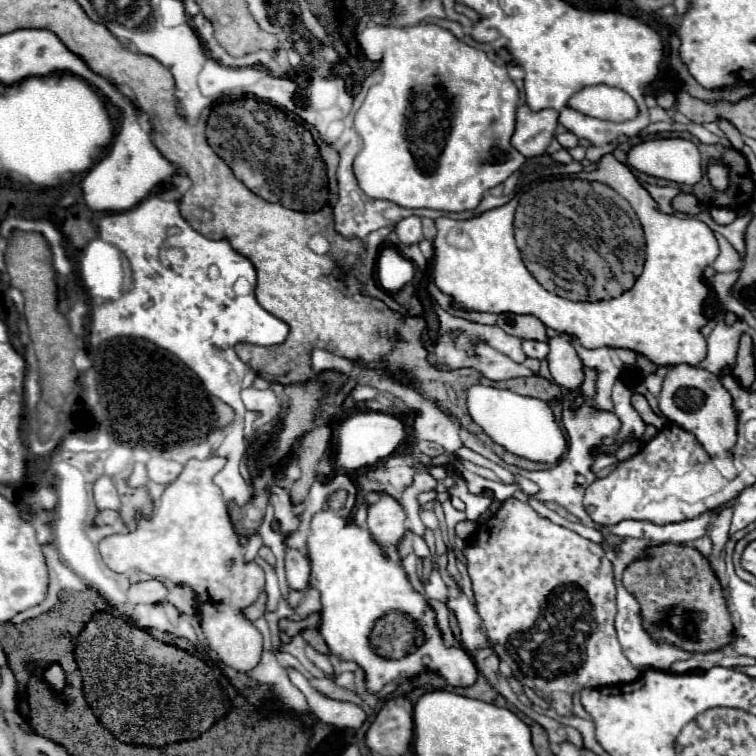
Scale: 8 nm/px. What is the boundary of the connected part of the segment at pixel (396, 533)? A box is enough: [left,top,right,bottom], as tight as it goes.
[367,494,405,548]

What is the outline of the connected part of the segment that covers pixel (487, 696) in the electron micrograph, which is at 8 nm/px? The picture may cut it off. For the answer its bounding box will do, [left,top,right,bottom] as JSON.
[455,674,509,706]

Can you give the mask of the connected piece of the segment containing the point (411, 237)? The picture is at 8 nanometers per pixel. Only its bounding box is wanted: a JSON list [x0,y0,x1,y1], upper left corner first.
[395,216,423,244]

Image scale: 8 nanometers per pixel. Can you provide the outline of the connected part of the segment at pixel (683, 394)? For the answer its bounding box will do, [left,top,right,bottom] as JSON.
[657,366,737,468]

